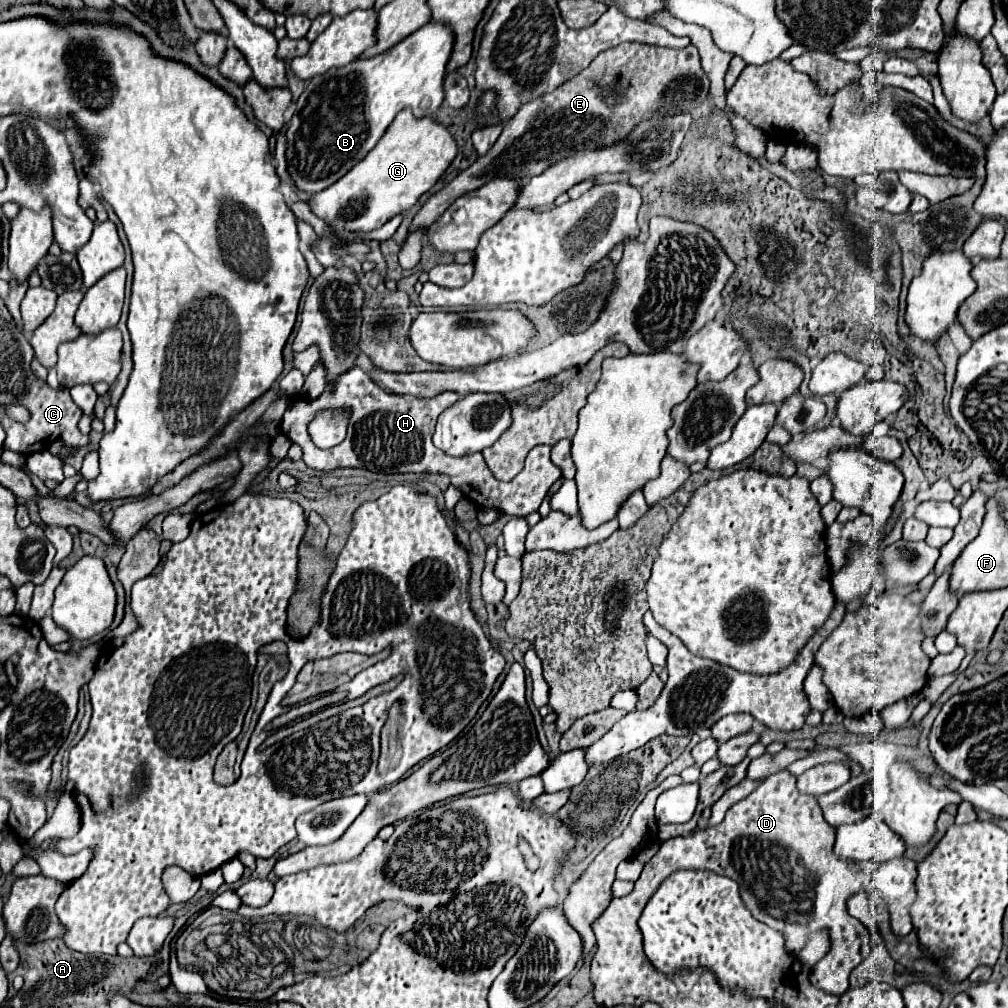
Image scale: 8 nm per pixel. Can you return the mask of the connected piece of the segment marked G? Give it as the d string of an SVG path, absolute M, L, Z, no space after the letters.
M404 109L368 157L364 157L360 165L354 165L348 171L348 177L336 181L332 189L312 195L308 205L314 215L324 219L338 233L368 233L380 229L380 225L410 209L422 193L432 189L452 163L456 151L454 137L446 127L438 125L432 117L414 119L412 113Z

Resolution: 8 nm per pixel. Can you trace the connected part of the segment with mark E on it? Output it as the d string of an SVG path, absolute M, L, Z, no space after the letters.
M620 43L602 51L582 73L568 79L552 93L524 103L518 113L504 123L504 131L496 145L424 203L414 217L410 231L416 227L426 229L450 207L452 201L468 191L480 189L494 177L512 181L530 179L552 167L556 161L572 157L576 151L602 149L624 141L640 121L692 113L708 99L708 93L710 79L700 67L698 49L692 43L684 49Z

